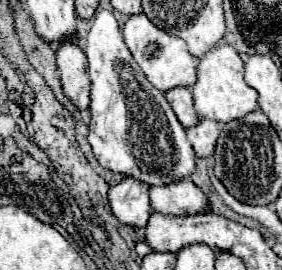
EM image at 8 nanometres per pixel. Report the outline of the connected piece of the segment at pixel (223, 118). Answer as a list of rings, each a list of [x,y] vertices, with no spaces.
[[[229,44],[209,50],[197,66],[197,82],[193,86],[195,110],[201,118],[211,118],[217,122],[231,122],[247,116],[257,108],[257,92],[245,84],[243,60]]]

